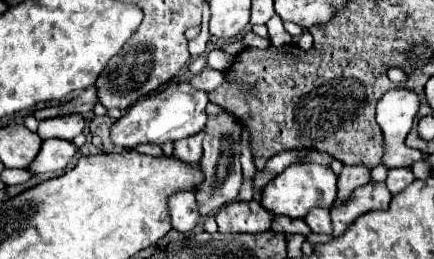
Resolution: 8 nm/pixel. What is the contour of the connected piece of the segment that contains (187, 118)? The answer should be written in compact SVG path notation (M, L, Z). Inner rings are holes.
M174 82L160 94L138 100L134 106L130 106L124 112L124 116L112 124L110 138L116 148L134 148L136 144L146 144L146 142L162 144L168 140L188 138L190 134L204 130L206 104L208 104L206 92L192 88L190 82Z

